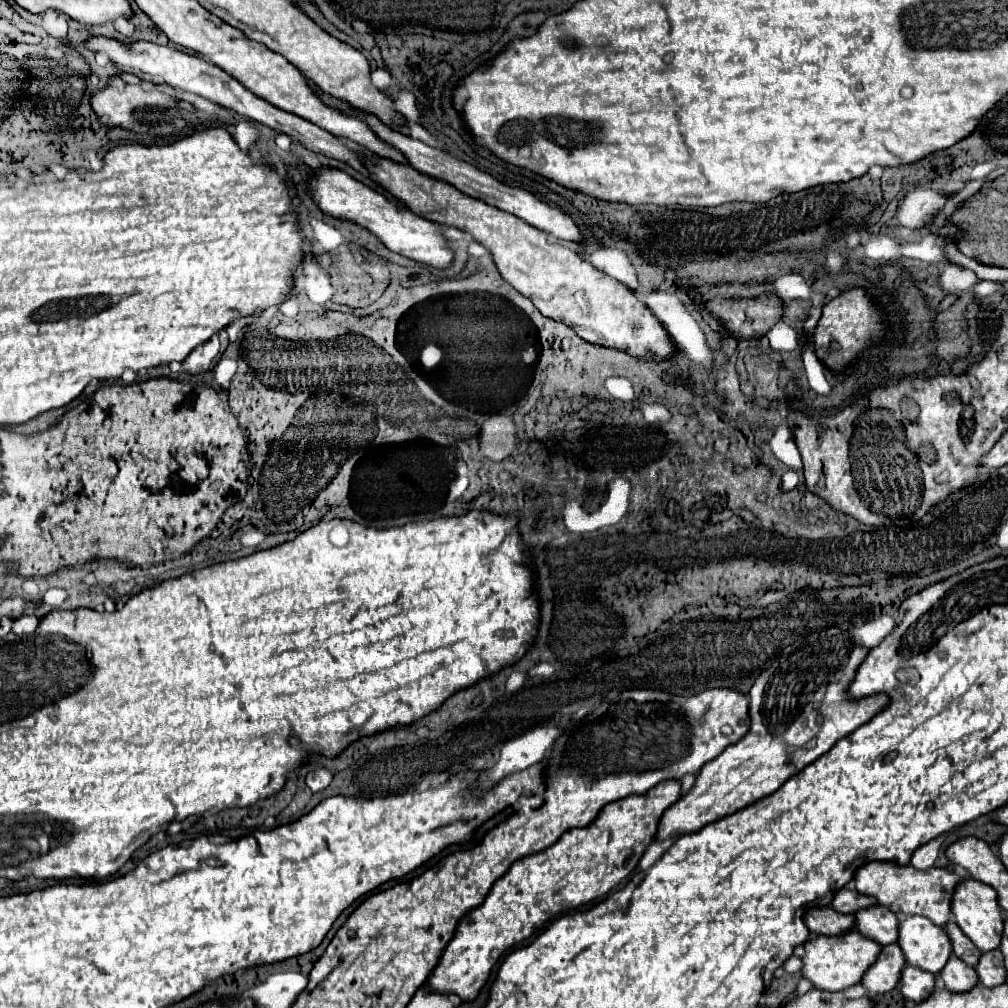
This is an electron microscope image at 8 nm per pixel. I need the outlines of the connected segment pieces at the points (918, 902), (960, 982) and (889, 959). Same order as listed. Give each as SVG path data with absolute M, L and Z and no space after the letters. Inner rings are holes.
M869 862L867 866L861 866L857 870L853 884L861 894L873 896L879 900L881 906L895 910L899 918L917 914L917 916L931 918L939 926L945 926L953 920L951 900L953 900L953 892L957 884L961 884L961 878L947 868L933 866L921 872L921 870L915 870L911 864L899 866L899 864L887 864L887 862Z
M951 956L951 960L947 962L939 976L943 978L947 990L951 992L969 992L979 984L977 972L965 962L961 962L957 956Z
M891 944L883 948L883 954L879 956L879 962L871 966L871 972L867 972L867 978L863 978L863 986L869 990L871 996L875 994L887 994L891 992L899 980L901 980L901 970L905 968L905 956L901 946Z

